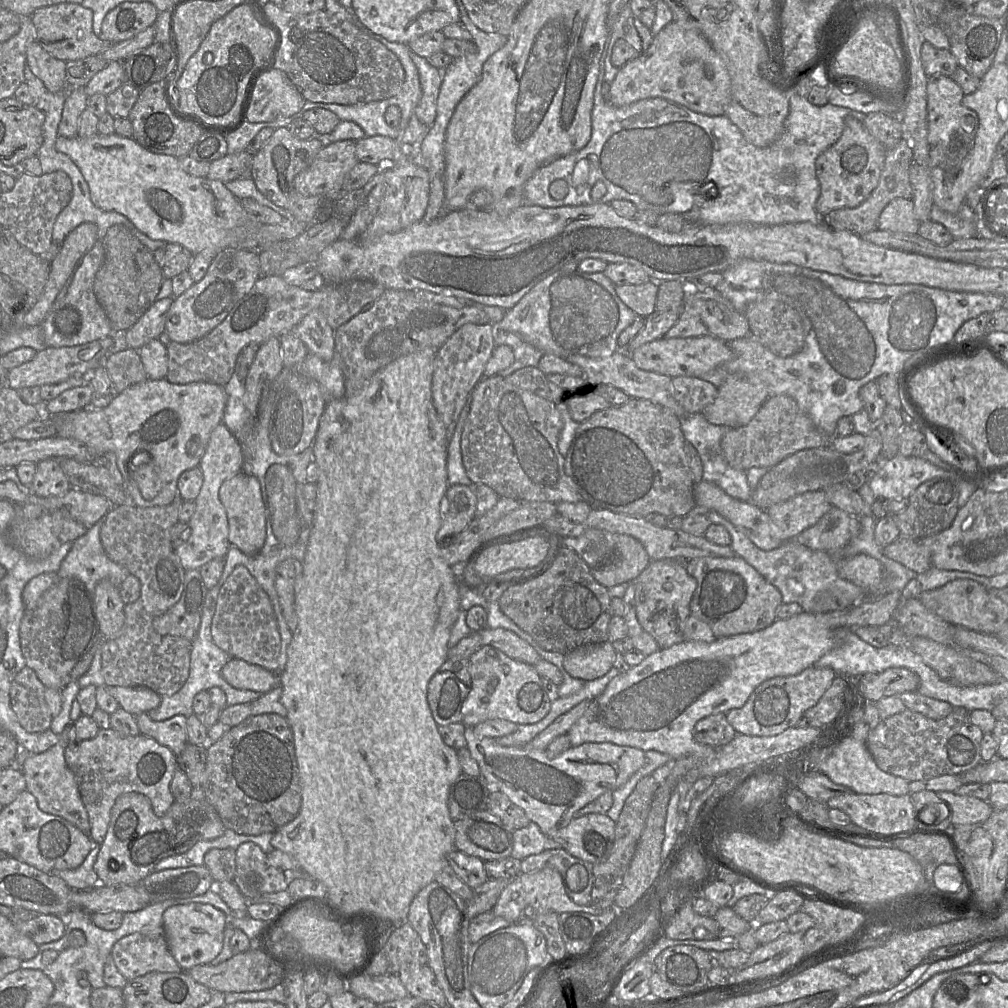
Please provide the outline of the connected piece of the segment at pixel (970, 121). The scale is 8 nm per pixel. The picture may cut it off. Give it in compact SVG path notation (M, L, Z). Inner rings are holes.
M949 76L929 77L926 92L930 150L940 140L948 146L949 140L959 134L971 137L972 143L979 119L975 111L962 105L961 87Z

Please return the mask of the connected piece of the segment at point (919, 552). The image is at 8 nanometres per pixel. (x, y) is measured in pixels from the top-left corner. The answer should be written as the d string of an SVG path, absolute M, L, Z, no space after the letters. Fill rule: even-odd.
M898 537L883 548L883 553L917 574L924 573L932 567L930 551L919 540Z

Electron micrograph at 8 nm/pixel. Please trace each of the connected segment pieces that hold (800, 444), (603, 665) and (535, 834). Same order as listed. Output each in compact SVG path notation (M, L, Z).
M772 395L747 425L730 428L725 433L721 440L721 450L731 467L748 471L752 467L770 468L800 450L827 446L832 440L816 428L793 398Z
M612 642L580 646L564 655L566 672L584 682L604 676L613 666L616 651Z
M532 821L526 827L513 831L511 856L515 859L523 860L530 855L539 854L544 850L558 848L561 848L561 845L543 834L540 827Z

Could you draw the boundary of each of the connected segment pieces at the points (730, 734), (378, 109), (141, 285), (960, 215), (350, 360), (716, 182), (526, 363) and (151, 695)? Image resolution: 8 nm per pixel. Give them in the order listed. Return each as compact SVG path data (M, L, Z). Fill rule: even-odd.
M717 713L700 719L694 726L694 739L702 744L720 747L737 735L729 724L725 713Z
M388 98L354 105L313 102L303 106L301 111L290 116L288 119L272 124L271 128L288 128L295 119L303 118L305 111L312 108L324 108L335 113L340 120L352 121L358 124L363 129L365 136L380 135L400 141L402 132L398 128L389 126L384 118L385 111L390 105L392 104L388 104Z
M123 224L108 228L102 243L105 259L95 275L94 293L112 329L127 331L157 300L164 279L162 268L153 253Z
M985 189L970 190L956 214L946 212L936 205L932 206L930 220L942 224L954 239L969 239L976 236L975 209L983 198Z
M386 289L366 310L335 330L335 350L341 358L345 393L355 395L380 369L397 358L424 349L439 350L449 337L467 323L491 324L480 308L461 309L429 303L416 290Z
M603 48L594 91L588 143L574 153L541 166L524 185L525 204L555 208L628 200L637 210L651 210L658 215L690 210L684 216L685 221L704 226L820 222L820 216L815 210L820 195L816 159L840 138L847 116L863 122L867 114L830 103L823 106L813 105L806 97L792 91L788 93L789 114L781 136L768 147L756 147L744 138L739 128L726 115L707 116L659 97L639 100L621 107L612 105L601 93L605 59ZM557 179L565 180L568 186L566 195L561 199L553 198L549 192L551 183ZM597 181L603 181L606 186L606 193L598 201L591 197L591 188Z
M495 329L495 345L507 345L514 353L514 362L506 369L500 371L497 375L507 377L525 367L537 367L544 353L538 350L530 343L525 342L515 333L507 332L501 329Z
M106 686L106 689L120 707L133 716L148 713L157 708L161 702L161 696L145 686Z

